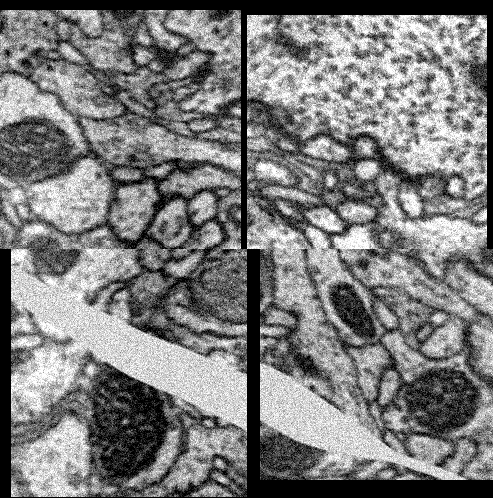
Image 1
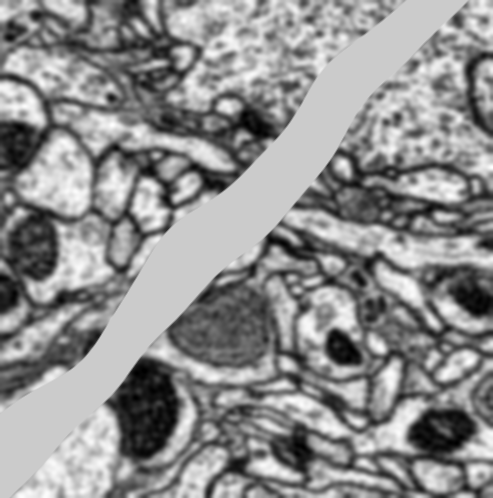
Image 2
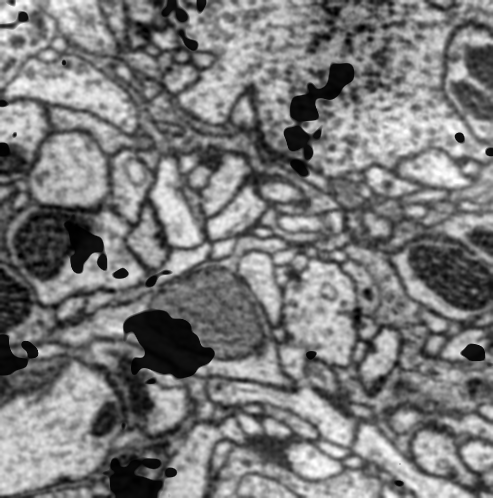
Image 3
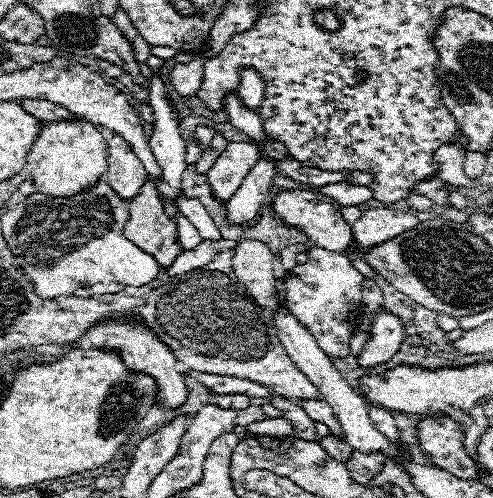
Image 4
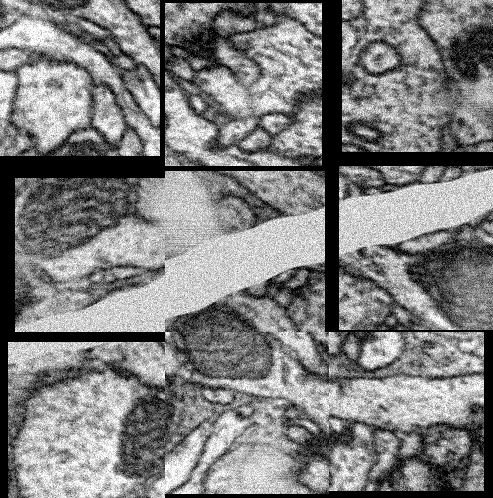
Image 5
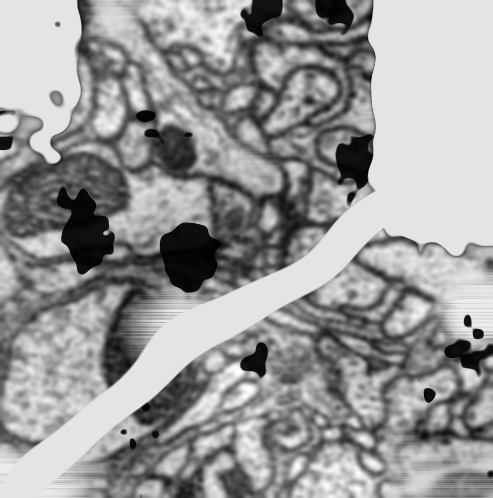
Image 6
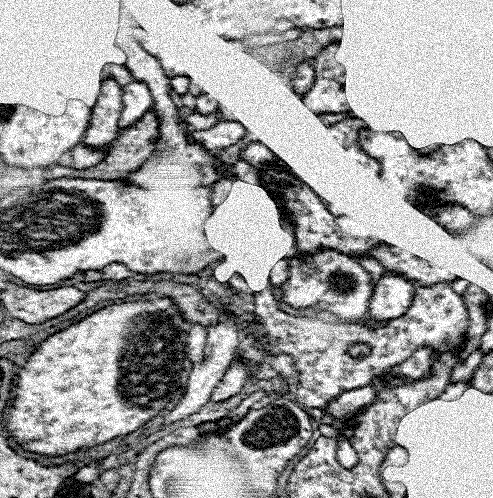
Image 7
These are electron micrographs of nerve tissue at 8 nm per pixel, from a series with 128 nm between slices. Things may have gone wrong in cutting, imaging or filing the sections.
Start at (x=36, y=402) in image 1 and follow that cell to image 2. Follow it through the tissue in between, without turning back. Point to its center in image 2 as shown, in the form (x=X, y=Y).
(x=29, y=346)

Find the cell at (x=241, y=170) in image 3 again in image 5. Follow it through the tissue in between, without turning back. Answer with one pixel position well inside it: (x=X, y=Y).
(x=230, y=135)

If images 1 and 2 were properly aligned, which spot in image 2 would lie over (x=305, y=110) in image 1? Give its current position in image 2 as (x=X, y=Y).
(x=280, y=104)

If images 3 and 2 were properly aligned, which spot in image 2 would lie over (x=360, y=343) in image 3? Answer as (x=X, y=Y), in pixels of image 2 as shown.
(x=370, y=352)

